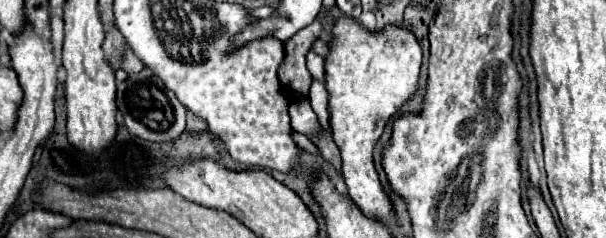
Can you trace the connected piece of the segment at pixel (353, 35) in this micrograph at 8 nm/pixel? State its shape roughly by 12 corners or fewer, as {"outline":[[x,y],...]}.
{"outline":[[334,20],[324,58],[348,196],[396,222],[372,152],[418,88],[400,26]]}

